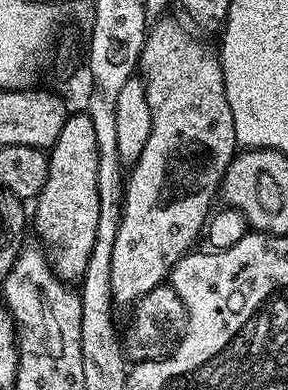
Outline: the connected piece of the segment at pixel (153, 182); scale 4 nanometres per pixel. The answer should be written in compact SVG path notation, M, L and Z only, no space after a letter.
M164 18L149 29L142 48L138 74L150 104L152 127L150 140L146 140L146 148L142 148L142 156L131 167L122 190L124 201L118 236L114 236L114 256L110 256L110 288L117 303L135 304L154 288L165 285L174 266L197 245L199 238L201 241L210 214L208 205L212 197L217 197L226 168L238 153L234 112L230 112L230 100L226 100L220 55L188 30Z

